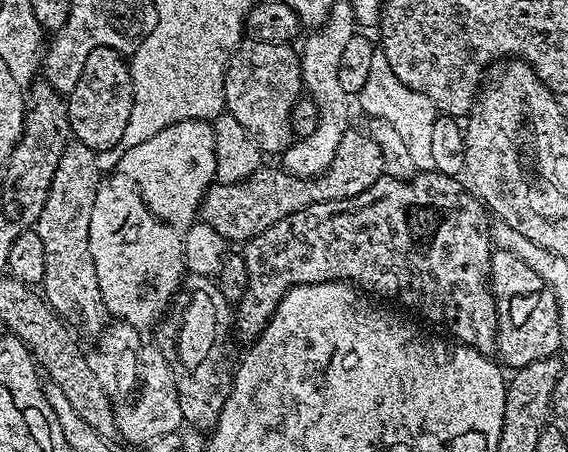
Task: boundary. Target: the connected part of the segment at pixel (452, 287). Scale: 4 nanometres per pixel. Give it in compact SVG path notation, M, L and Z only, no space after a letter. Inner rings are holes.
M418 171L411 179L392 179L383 177L372 184L368 190L359 195L353 195L347 199L329 199L323 203L313 203L307 207L301 207L296 213L276 221L276 225L268 225L264 233L252 237L245 244L241 252L241 259L246 262L246 289L242 292L241 299L236 303L236 318L232 327L245 341L253 341L262 334L268 325L268 321L274 316L274 311L280 305L280 301L289 293L290 288L308 285L309 283L333 283L345 281L351 285L361 285L371 292L379 291L390 299L399 299L410 311L423 315L426 319L443 319L446 327L455 335L459 344L474 347L482 355L490 355L495 350L494 342L498 336L498 305L494 301L492 280L490 278L490 256L492 254L492 240L488 234L488 222L486 223L487 208L481 199L475 197L469 190L462 191L459 180L452 175L441 175L438 171Z

